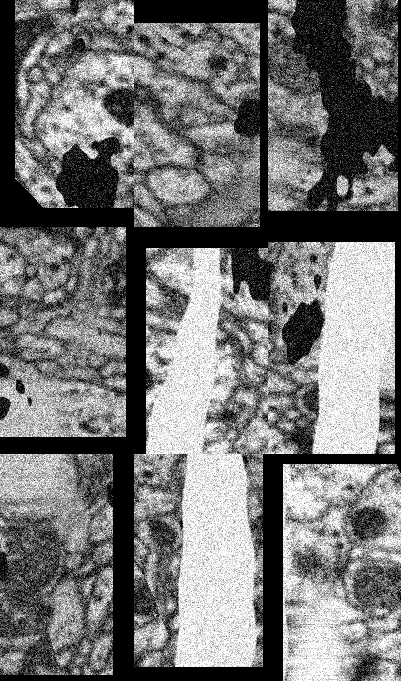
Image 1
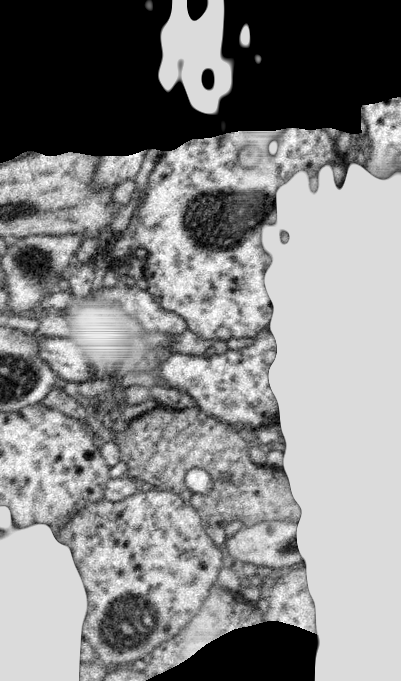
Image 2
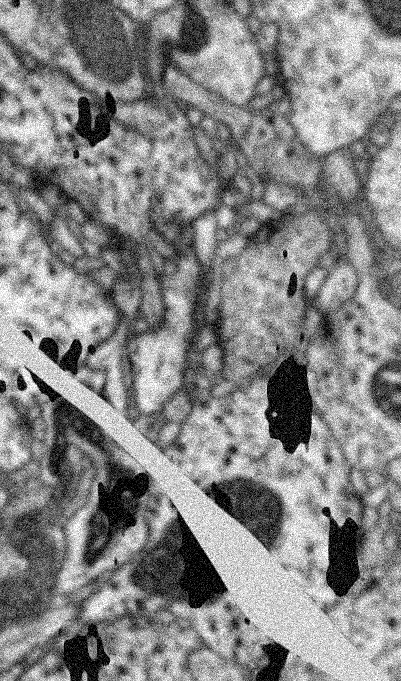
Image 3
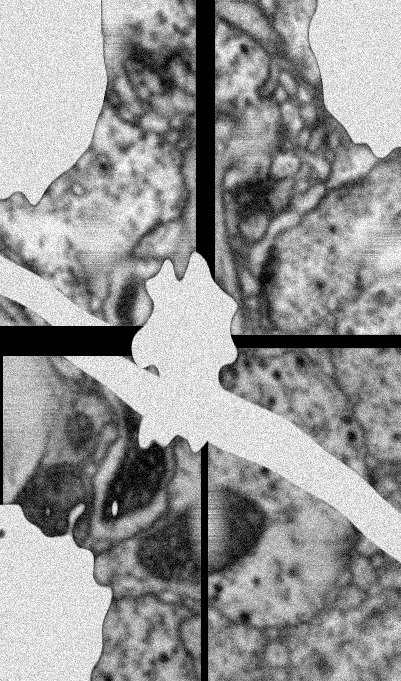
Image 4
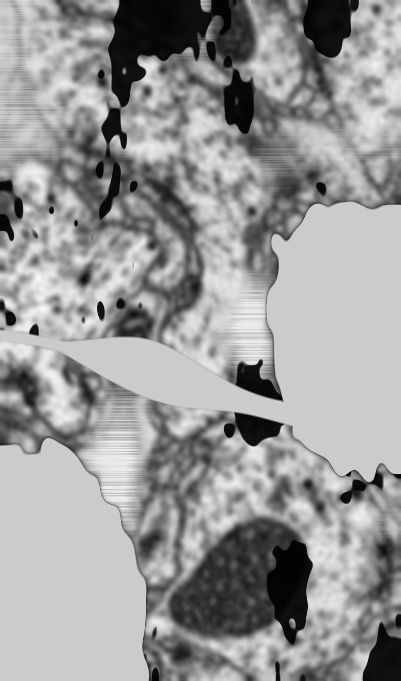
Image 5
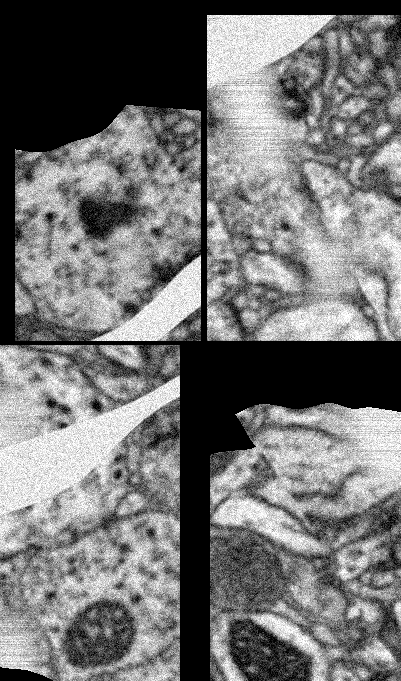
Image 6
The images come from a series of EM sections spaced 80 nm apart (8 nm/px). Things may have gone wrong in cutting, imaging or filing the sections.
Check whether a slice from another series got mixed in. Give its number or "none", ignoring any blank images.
1

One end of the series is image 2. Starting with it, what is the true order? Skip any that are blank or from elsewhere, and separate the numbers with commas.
2, 6, 4, 3, 5

